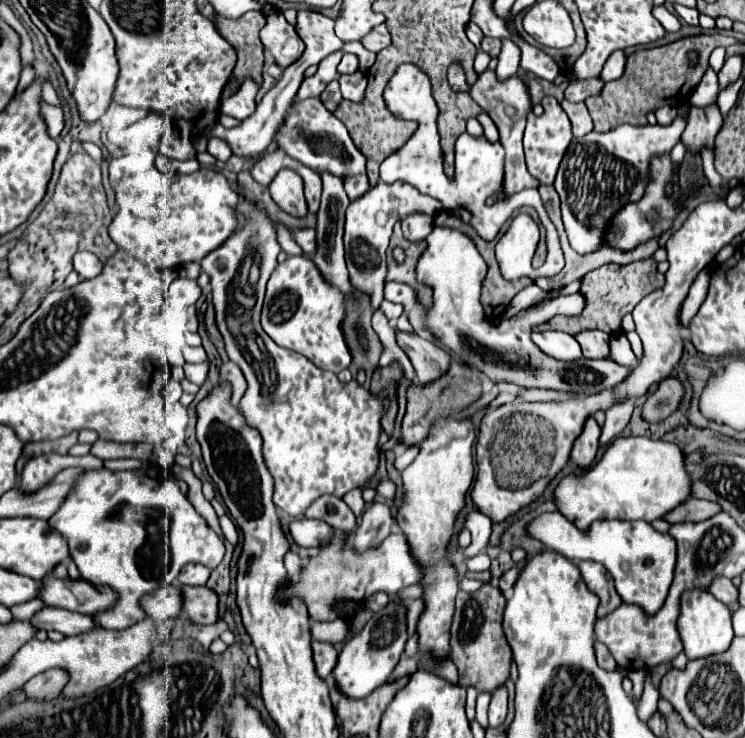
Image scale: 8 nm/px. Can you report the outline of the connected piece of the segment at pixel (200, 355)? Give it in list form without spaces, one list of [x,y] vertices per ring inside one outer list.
[[[186,347],[184,359],[186,359],[186,363],[202,363],[202,361],[206,361],[206,353],[202,347]]]

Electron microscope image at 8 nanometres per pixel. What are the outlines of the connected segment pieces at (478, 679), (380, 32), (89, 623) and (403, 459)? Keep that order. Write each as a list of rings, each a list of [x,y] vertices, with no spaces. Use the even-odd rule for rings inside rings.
[[[486,583],[474,593],[460,591],[456,595],[456,613],[452,621],[452,637],[450,637],[450,657],[458,667],[458,685],[474,687],[478,693],[492,693],[502,687],[510,677],[512,649],[504,637],[502,615],[506,609],[504,593]]]
[[[386,23],[374,27],[374,29],[362,39],[362,45],[364,45],[368,51],[372,51],[372,53],[380,53],[380,51],[386,49],[390,43],[392,43],[392,39],[390,39],[390,31],[388,31]]]
[[[46,607],[38,615],[30,619],[38,629],[60,631],[64,635],[80,635],[92,629],[100,629],[100,625],[90,615],[78,615],[58,607]]]
[[[412,445],[412,447],[408,447],[402,455],[398,455],[398,457],[396,457],[396,469],[402,471],[404,467],[408,467],[408,465],[414,461],[414,457],[418,455],[418,451],[420,451],[418,445]]]

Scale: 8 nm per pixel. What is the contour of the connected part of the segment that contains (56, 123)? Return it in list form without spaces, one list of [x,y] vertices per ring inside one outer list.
[[[46,101],[40,103],[40,113],[42,113],[42,119],[46,121],[48,125],[48,133],[58,139],[62,127],[64,127],[64,115],[62,115],[62,109],[56,107],[56,105],[50,105]]]

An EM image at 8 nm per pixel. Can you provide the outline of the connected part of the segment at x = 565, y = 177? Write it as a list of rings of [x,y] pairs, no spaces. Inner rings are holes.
[[[682,107],[670,125],[622,125],[608,133],[588,133],[572,139],[554,187],[562,201],[562,219],[576,253],[588,255],[606,247],[606,229],[614,215],[628,203],[638,203],[650,183],[650,159],[670,153],[686,129],[690,107]]]

